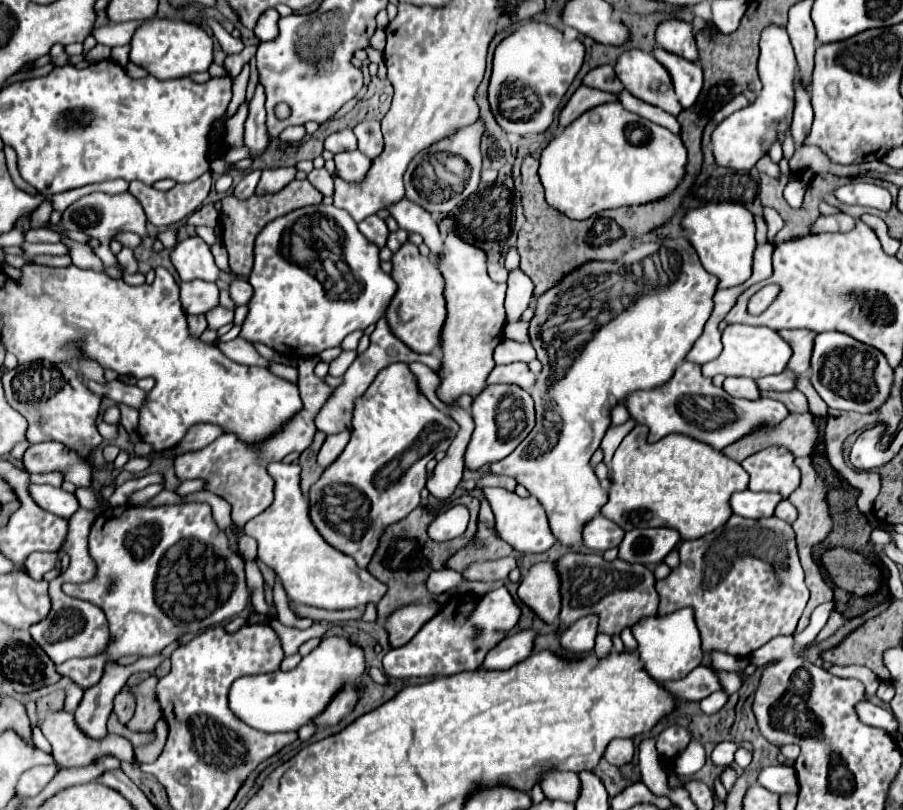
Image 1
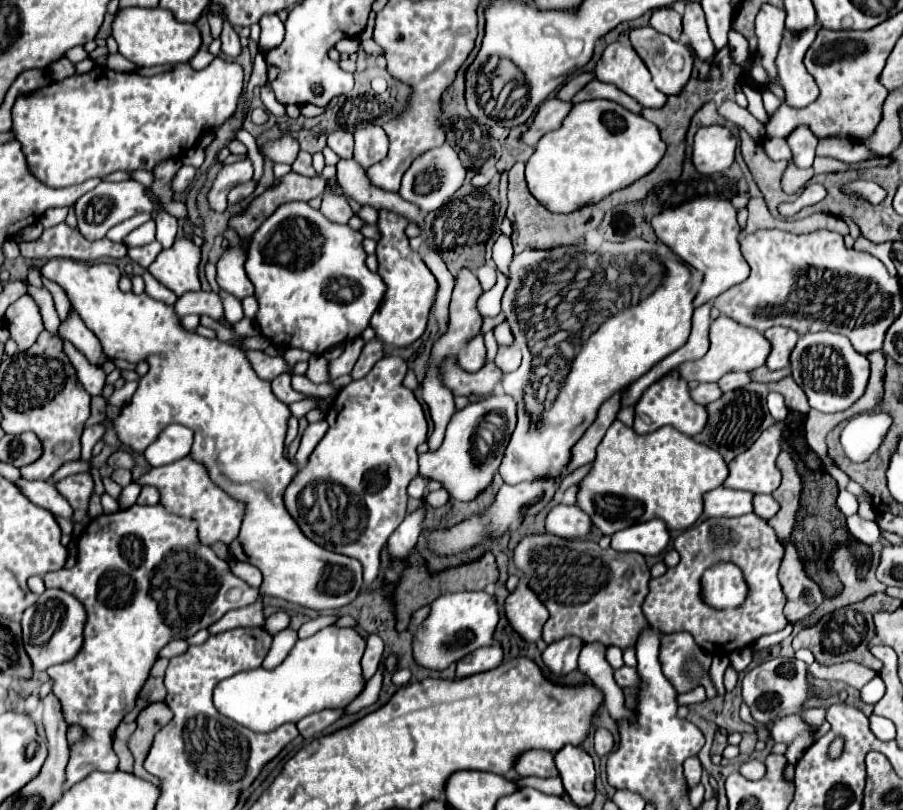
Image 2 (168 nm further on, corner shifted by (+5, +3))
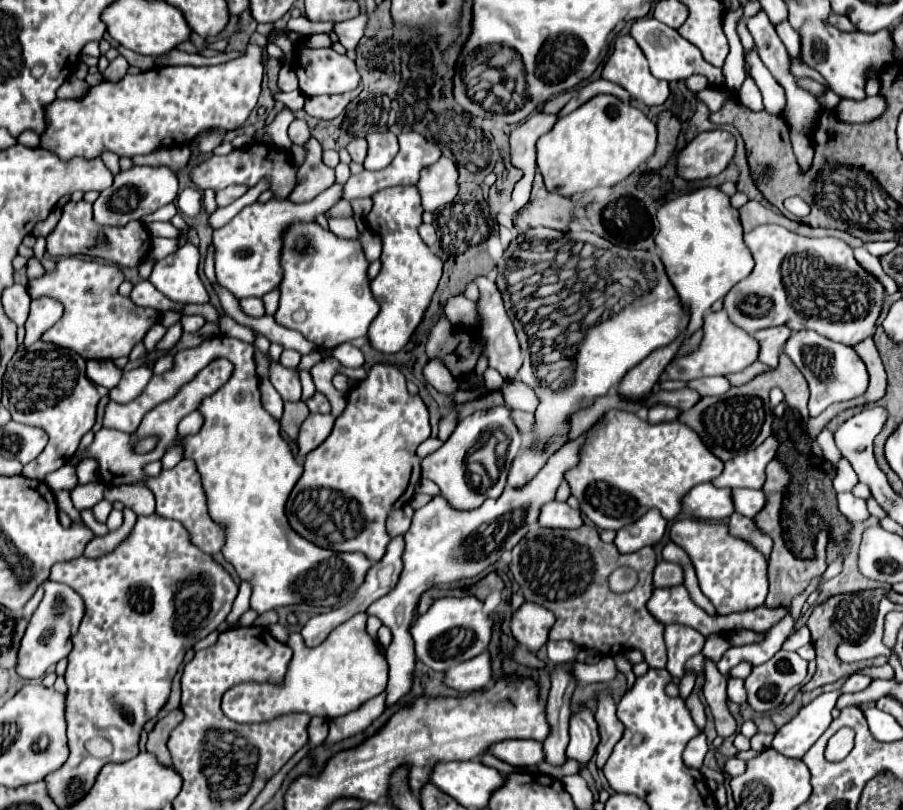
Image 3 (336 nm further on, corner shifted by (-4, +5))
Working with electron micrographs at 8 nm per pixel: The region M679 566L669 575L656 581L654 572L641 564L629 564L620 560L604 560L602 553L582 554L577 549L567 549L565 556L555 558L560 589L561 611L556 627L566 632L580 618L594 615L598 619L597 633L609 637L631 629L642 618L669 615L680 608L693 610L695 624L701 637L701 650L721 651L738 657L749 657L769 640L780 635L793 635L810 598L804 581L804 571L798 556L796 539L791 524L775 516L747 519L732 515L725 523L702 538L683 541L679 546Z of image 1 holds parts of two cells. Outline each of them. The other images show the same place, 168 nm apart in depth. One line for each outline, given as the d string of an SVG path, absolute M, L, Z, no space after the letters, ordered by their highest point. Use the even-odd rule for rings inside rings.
M732 515L712 533L683 541L678 551L679 566L672 568L665 578L656 581L655 589L660 599L657 615L669 615L680 608L692 609L702 651L721 651L736 657L749 657L775 636L795 633L810 592L805 585L791 524L775 516L747 519Z
M577 549L565 552L565 556L554 560L561 600L556 624L559 632L566 632L580 618L594 615L598 619L597 633L612 637L620 635L624 629L631 629L642 618L657 615L660 599L655 589L656 578L646 566L629 564L620 557L606 561L602 553L582 554Z

